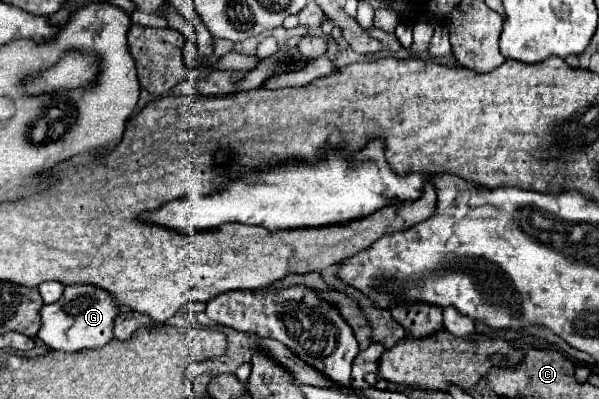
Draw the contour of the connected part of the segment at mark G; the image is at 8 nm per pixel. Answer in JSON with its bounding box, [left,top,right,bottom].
[37,284,119,352]

